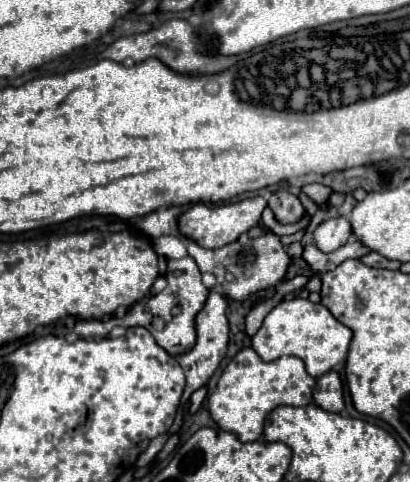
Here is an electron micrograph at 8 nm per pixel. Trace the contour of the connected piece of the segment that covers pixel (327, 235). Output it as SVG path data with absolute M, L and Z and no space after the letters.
M336 217L336 219L328 219L324 223L320 223L314 231L314 245L324 251L330 253L338 247L342 247L348 239L350 239L350 223L346 217Z

